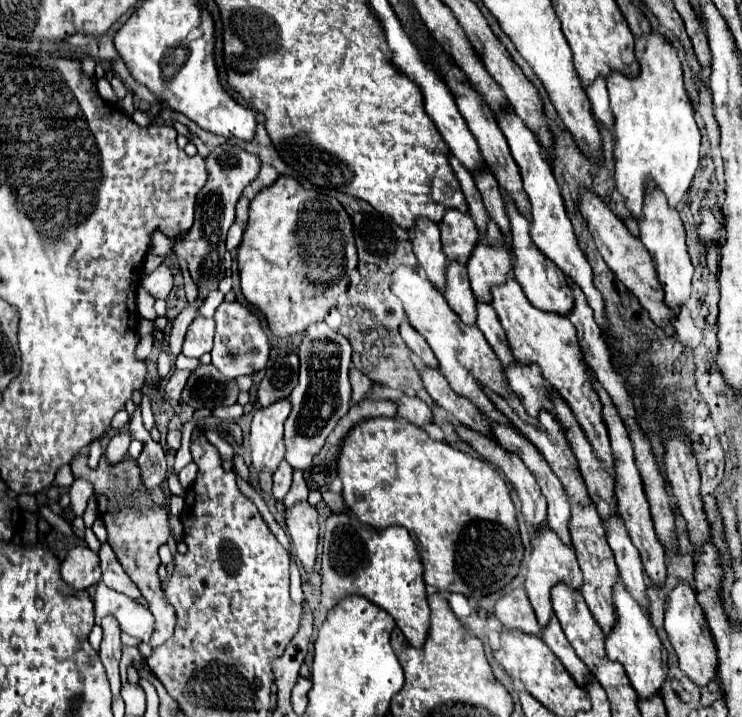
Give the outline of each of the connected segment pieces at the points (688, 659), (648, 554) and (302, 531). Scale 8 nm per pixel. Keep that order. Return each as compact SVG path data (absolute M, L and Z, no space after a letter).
M678 584L666 600L666 622L664 630L676 650L680 670L698 686L708 686L710 680L714 680L718 670L718 656L716 646L710 634L710 628L706 624L706 618L702 616L700 604L696 602L696 592L688 584Z
M596 382L596 390L598 396L604 404L604 422L608 426L610 432L610 442L612 442L612 454L616 458L616 466L614 466L614 478L616 478L616 500L618 500L618 512L620 516L624 516L624 526L628 528L628 534L632 536L632 544L636 544L640 556L642 556L642 564L644 564L644 572L648 574L648 578L652 580L652 584L660 584L664 586L666 582L666 552L664 546L658 542L656 532L654 532L654 524L652 524L652 516L650 516L650 506L644 494L644 484L640 478L640 472L634 464L634 450L632 450L632 442L628 438L626 426L620 418L620 414L616 412L616 406L612 404L610 396L606 394L606 390Z
M300 502L292 508L286 508L286 526L292 536L296 556L302 562L306 572L314 570L316 560L316 542L318 542L318 512L308 502Z

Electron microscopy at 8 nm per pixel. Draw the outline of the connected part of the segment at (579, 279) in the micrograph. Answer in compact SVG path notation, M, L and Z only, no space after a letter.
M508 108L504 112L496 114L496 120L500 124L500 130L504 132L508 146L510 146L510 154L516 160L520 174L522 174L522 182L524 182L524 190L530 198L530 214L532 214L532 224L530 224L530 236L534 240L534 244L540 248L540 252L544 252L544 256L548 256L548 260L552 260L576 286L580 286L580 290L584 292L590 308L594 310L594 318L600 324L602 332L608 336L608 328L606 328L606 308L604 308L604 298L600 296L598 288L592 282L592 268L586 260L586 256L582 254L574 230L572 230L572 222L564 210L564 202L560 196L560 188L554 180L554 174L542 154L542 148L536 140L536 136L522 124L522 120L518 118L518 114Z

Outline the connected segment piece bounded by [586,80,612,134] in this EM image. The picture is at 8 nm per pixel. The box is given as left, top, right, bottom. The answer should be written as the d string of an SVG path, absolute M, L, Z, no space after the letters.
M594 80L588 88L586 94L592 102L592 110L594 116L598 118L598 122L612 134L612 110L608 104L608 92L606 92L606 80Z

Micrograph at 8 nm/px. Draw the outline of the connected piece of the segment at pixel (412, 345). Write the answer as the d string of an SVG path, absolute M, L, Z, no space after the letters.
M404 322L402 326L400 326L400 334L402 334L402 338L404 338L404 342L408 344L408 348L416 354L416 356L420 356L430 368L438 368L438 364L436 364L436 356L434 356L434 352L432 352L432 348L428 346L428 342L408 324L408 322Z

